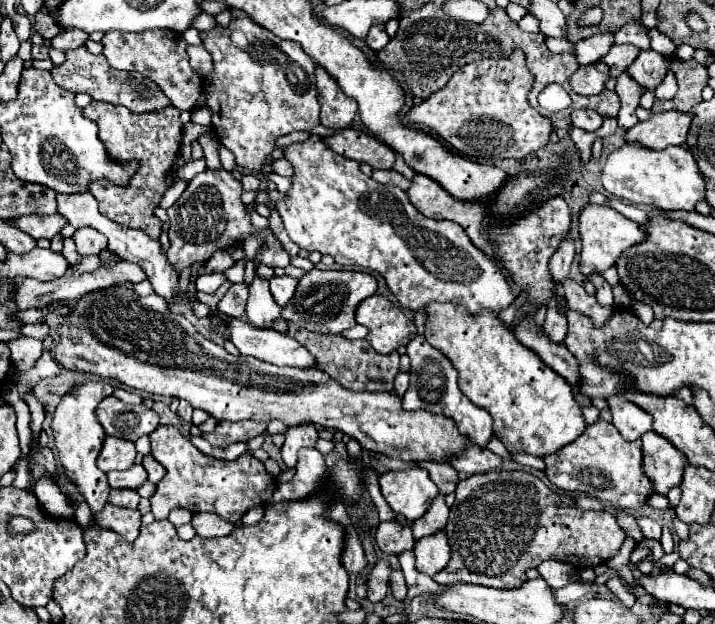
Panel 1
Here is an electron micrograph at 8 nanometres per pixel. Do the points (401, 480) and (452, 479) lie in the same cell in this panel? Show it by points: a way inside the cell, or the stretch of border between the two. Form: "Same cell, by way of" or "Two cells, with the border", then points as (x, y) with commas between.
Two cells, with the border (413, 465), (424, 468), (426, 469), (426, 471), (428, 471), (430, 479), (432, 479), (432, 481), (438, 486), (439, 494)

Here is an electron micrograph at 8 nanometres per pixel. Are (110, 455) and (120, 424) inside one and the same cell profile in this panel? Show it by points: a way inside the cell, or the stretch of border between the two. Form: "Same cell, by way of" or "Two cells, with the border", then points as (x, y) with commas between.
Two cells, with the border (107, 435), (119, 437), (126, 441), (135, 442)

